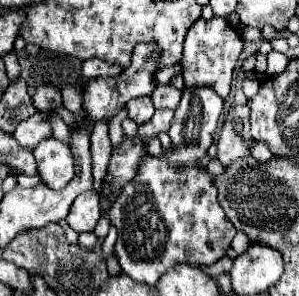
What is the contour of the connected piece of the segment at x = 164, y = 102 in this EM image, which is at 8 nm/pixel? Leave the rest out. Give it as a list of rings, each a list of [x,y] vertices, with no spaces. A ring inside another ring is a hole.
[[[171,84],[157,86],[157,88],[153,90],[151,98],[153,98],[153,104],[155,104],[157,110],[165,110],[165,108],[175,110],[177,104],[179,104],[179,100],[181,100],[181,90],[177,90],[177,88],[171,86]]]

